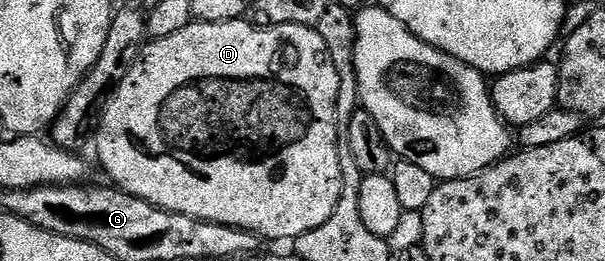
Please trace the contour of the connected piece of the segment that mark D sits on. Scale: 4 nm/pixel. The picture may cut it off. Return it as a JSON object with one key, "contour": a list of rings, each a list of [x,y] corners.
{"contour":[[[247,20],[233,22],[191,21],[189,26],[180,28],[172,36],[164,36],[147,41],[138,55],[136,64],[120,80],[114,93],[106,101],[102,117],[96,123],[98,138],[98,158],[106,169],[117,189],[148,200],[148,204],[158,206],[173,214],[183,214],[199,218],[205,222],[228,224],[232,228],[247,230],[257,234],[263,240],[269,238],[287,238],[293,240],[304,232],[312,232],[332,216],[342,191],[342,173],[340,172],[340,118],[338,122],[338,93],[342,90],[342,78],[338,75],[335,55],[330,53],[328,44],[320,32],[300,24],[261,24],[253,26]]]}

